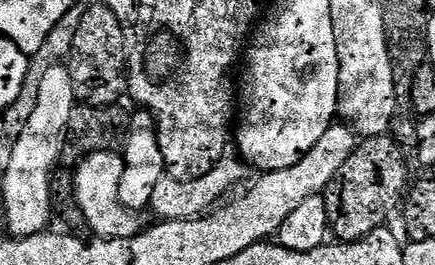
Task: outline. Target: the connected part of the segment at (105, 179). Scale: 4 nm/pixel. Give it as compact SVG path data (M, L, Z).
M119 151L115 152L93 152L83 157L84 161L76 168L76 198L74 204L80 208L82 214L85 215L85 222L88 223L89 229L97 237L105 240L121 240L122 238L130 238L137 236L142 230L142 223L135 211L127 208L120 201L120 179L122 178L122 170L124 169L124 157Z

